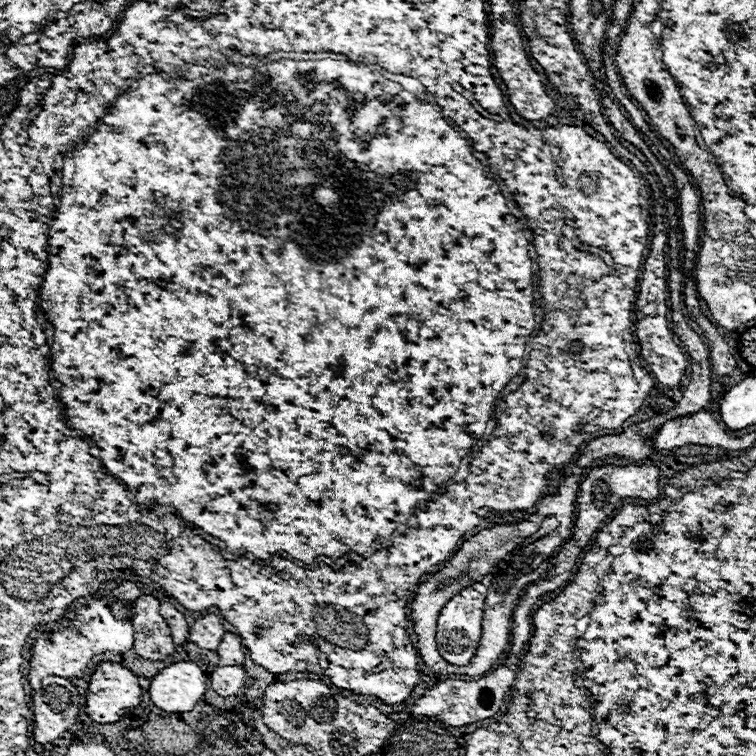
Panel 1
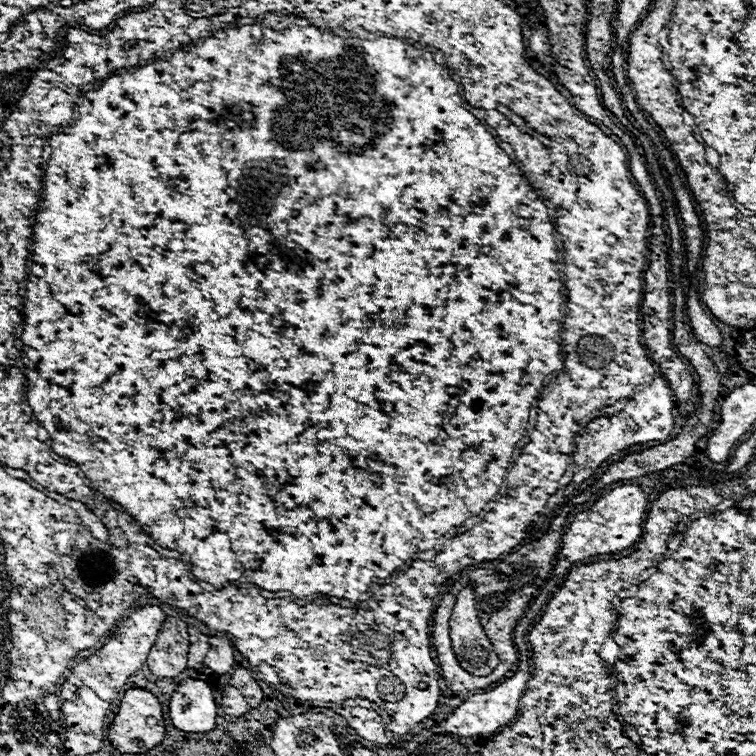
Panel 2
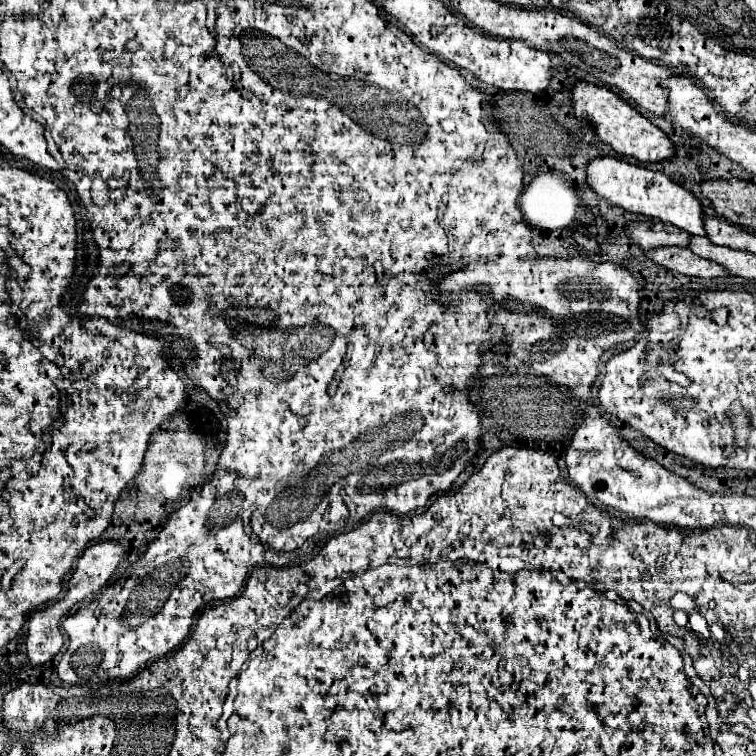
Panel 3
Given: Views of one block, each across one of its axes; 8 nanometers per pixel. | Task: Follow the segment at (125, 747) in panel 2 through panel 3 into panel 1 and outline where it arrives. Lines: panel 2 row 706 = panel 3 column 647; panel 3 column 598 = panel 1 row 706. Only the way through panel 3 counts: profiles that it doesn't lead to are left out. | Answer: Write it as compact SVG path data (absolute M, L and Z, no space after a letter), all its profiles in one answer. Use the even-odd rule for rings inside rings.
M102 662L96 672L92 674L92 680L88 684L88 694L86 694L86 714L98 722L98 724L112 724L122 720L124 714L130 714L136 710L136 706L142 700L142 688L138 684L138 678L124 668L122 664L112 664L112 662Z

